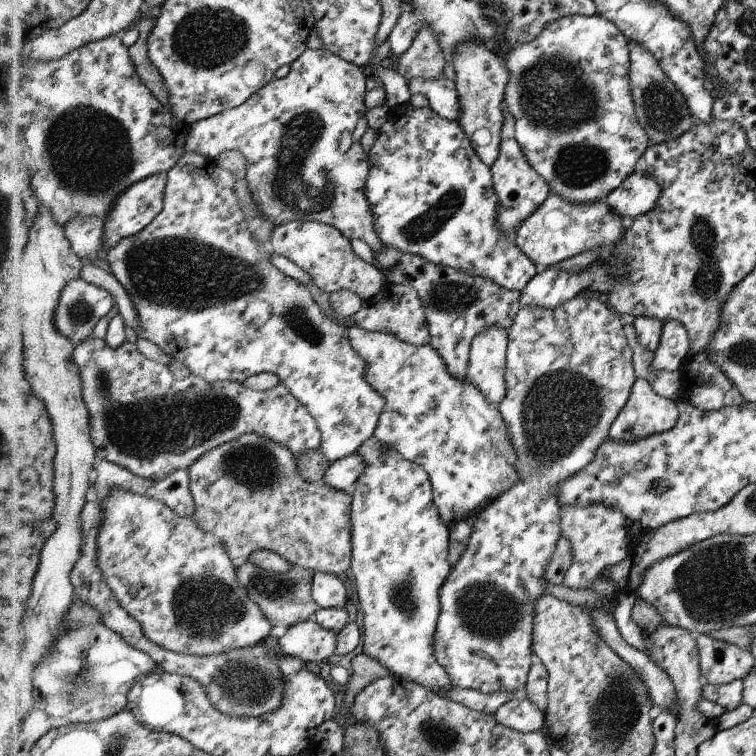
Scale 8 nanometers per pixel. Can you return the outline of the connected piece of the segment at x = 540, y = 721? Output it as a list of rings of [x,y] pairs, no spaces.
[[[525,695],[512,697],[508,702],[504,702],[493,715],[499,723],[522,734],[540,731],[545,724],[544,713]]]

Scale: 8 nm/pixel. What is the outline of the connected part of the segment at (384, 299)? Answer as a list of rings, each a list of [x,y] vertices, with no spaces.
[[[386,282],[376,296],[362,301],[360,310],[353,314],[353,322],[364,330],[375,333],[390,333],[414,346],[424,346],[430,342],[429,322],[426,309],[417,290],[410,285]]]

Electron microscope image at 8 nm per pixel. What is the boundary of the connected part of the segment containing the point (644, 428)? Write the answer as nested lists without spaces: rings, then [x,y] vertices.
[[[637,378],[637,384],[633,386],[632,396],[626,402],[625,408],[618,414],[612,431],[609,433],[610,440],[616,442],[636,442],[640,438],[646,438],[650,434],[660,434],[666,430],[673,429],[680,417],[680,408],[674,399],[664,398],[653,389],[648,380]]]

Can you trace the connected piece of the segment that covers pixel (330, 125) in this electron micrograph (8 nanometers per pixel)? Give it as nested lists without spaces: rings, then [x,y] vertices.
[[[306,48],[305,52],[297,58],[296,61],[290,65],[290,72],[284,77],[276,79],[274,78],[268,85],[263,86],[246,104],[240,106],[240,108],[234,108],[234,110],[226,110],[218,116],[213,116],[208,120],[201,120],[195,122],[191,130],[187,152],[198,152],[202,156],[208,156],[208,158],[218,158],[222,156],[226,151],[240,151],[246,155],[249,160],[249,189],[253,194],[253,198],[260,212],[260,217],[269,221],[272,226],[280,226],[280,224],[288,224],[288,222],[310,222],[318,221],[330,226],[337,227],[339,231],[346,238],[352,240],[353,238],[360,238],[370,245],[373,252],[380,252],[383,244],[381,239],[378,238],[377,231],[374,230],[374,216],[373,210],[370,207],[369,199],[366,198],[366,174],[368,174],[368,158],[360,146],[360,136],[366,132],[366,122],[364,122],[364,96],[366,96],[366,88],[364,88],[364,74],[362,70],[358,68],[354,63],[346,62],[342,58],[338,58],[335,54],[332,54],[329,50],[322,49],[309,49]]]

